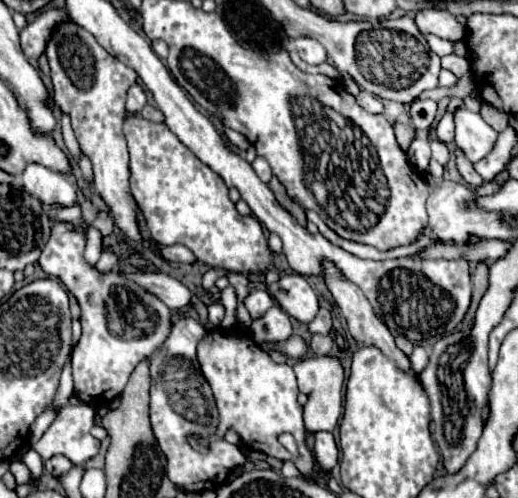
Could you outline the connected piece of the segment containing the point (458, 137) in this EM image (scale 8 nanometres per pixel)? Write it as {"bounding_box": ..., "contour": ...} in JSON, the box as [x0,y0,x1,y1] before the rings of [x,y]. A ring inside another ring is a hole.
{"bounding_box":[453,106,497,162],"contour":[[[463,106],[453,112],[453,118],[455,144],[467,154],[471,162],[485,158],[497,140],[497,132],[481,118],[481,114],[475,114]]]}

